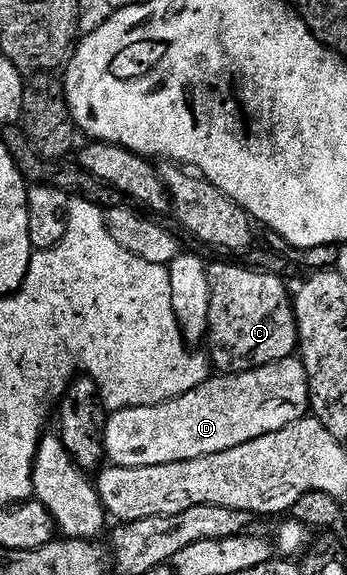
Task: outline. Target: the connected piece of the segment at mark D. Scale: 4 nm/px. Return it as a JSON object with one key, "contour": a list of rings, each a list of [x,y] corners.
{"contour":[[[291,357],[281,359],[275,363],[269,363],[263,367],[257,367],[251,371],[240,371],[237,373],[218,373],[206,380],[196,389],[184,393],[175,399],[169,399],[163,403],[143,403],[140,407],[131,407],[127,405],[124,409],[113,412],[107,418],[106,432],[104,433],[104,445],[106,446],[107,460],[115,467],[143,467],[144,465],[172,465],[176,461],[192,461],[196,457],[204,457],[212,453],[224,453],[224,449],[236,449],[236,445],[244,445],[261,435],[276,433],[284,429],[284,425],[292,425],[296,421],[307,418],[310,411],[310,382],[308,373],[304,369],[301,358]]]}

